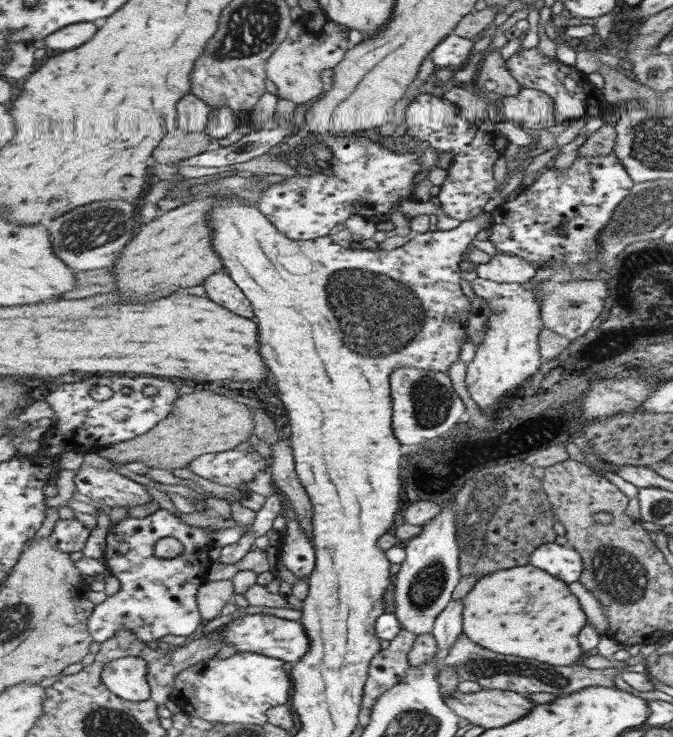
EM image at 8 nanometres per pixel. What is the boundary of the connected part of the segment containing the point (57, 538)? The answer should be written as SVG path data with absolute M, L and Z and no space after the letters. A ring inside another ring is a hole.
M59 518L50 536L51 542L63 552L79 552L85 548L91 530L76 518Z

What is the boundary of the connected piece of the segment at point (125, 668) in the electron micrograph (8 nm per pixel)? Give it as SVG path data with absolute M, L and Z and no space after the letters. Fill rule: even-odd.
M126 656L111 661L103 670L107 688L129 702L146 701L151 696L148 662L140 656Z

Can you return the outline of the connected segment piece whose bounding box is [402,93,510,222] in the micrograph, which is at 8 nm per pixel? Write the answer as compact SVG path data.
M428 93L417 96L402 113L407 140L421 144L426 142L428 148L437 154L448 152L453 155L447 178L437 196L446 216L465 222L483 214L485 204L499 192L500 184L493 170L510 144L505 137L497 138L503 134L493 128L495 120L467 120L460 115L458 104Z

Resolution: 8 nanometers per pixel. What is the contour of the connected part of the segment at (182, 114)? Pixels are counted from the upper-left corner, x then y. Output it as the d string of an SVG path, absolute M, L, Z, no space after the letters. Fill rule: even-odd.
M192 92L178 104L178 127L183 132L206 132L213 107Z

